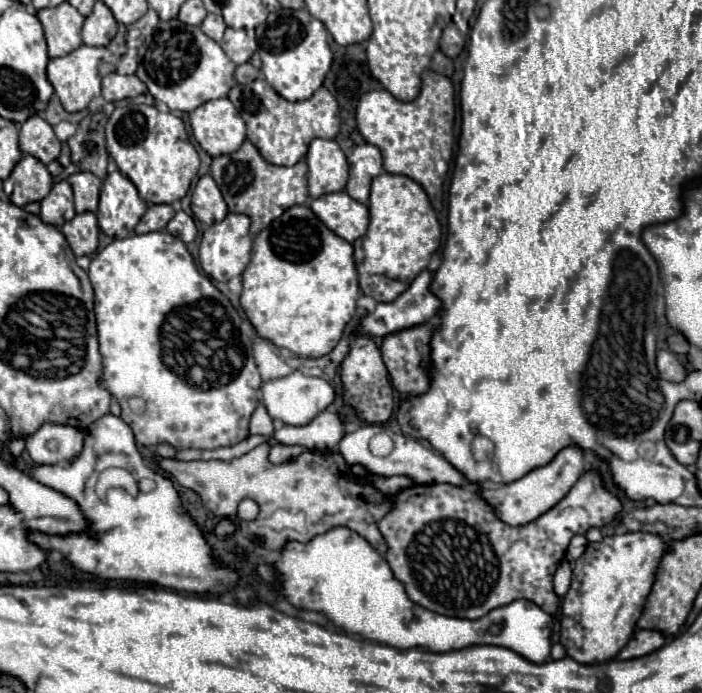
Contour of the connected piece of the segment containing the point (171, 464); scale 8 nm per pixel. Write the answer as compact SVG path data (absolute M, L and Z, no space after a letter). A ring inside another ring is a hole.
M261 444L253 448L251 452L233 458L229 462L223 460L207 460L207 462L179 462L179 460L167 460L161 458L159 454L153 454L155 464L171 474L183 488L193 490L201 502L219 518L229 518L235 520L239 526L239 532L243 534L241 544L249 546L249 538L253 534L265 538L265 546L261 546L261 554L269 558L269 562L279 562L281 552L289 540L295 542L309 542L311 538L327 532L329 528L335 526L349 526L357 534L361 534L379 554L385 554L387 546L385 540L381 538L377 530L377 520L383 518L391 510L391 496L381 494L375 490L371 482L361 484L357 478L353 480L351 470L347 468L345 460L341 458L339 452L303 452L301 456L283 462L279 466L271 464L267 460L267 444ZM243 498L253 498L261 512L257 520L253 522L243 522L237 520L237 506ZM287 508L287 510L297 510L305 512L307 516L307 534L299 534L295 530L283 530L275 532L273 528L265 526L263 520L273 514L273 510Z

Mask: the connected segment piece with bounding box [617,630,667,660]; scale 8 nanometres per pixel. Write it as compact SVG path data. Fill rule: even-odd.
M637 630L633 638L625 644L625 648L619 652L619 660L629 660L629 658L639 658L645 654L651 654L653 650L661 648L665 644L665 636L661 632L649 632L649 630Z

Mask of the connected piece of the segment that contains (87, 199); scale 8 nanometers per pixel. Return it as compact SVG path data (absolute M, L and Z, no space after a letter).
M75 172L67 180L69 180L69 184L73 186L73 192L75 192L75 210L77 210L77 214L95 212L103 180L99 180L91 172Z

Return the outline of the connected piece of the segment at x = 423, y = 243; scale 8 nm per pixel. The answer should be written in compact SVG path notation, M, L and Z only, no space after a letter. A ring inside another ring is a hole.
M387 172L379 174L371 184L369 218L367 234L353 242L359 288L377 302L391 302L409 288L421 270L427 268L431 254L439 248L439 220L435 234L435 210L431 208L425 190L407 176Z

